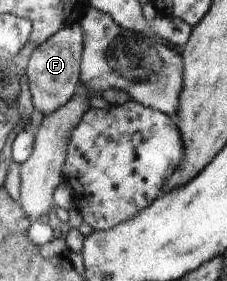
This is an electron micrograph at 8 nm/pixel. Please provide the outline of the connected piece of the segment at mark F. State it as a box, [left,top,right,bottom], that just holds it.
[27,24,83,116]

